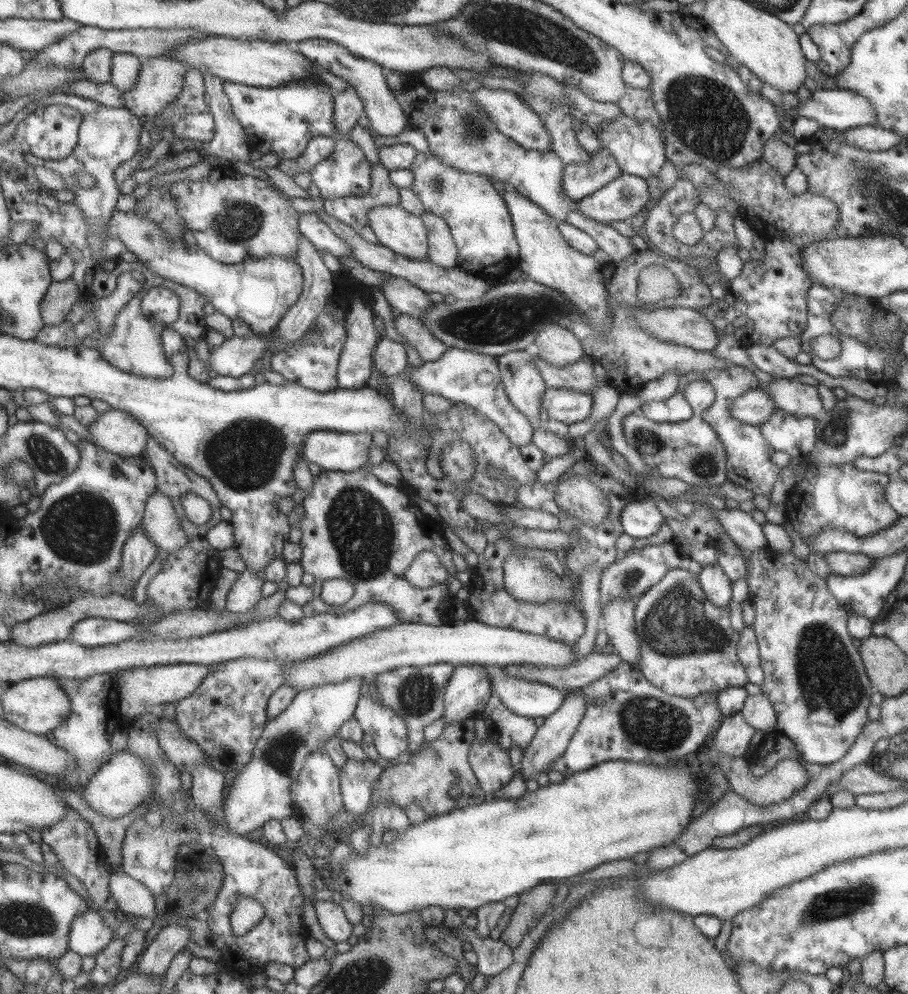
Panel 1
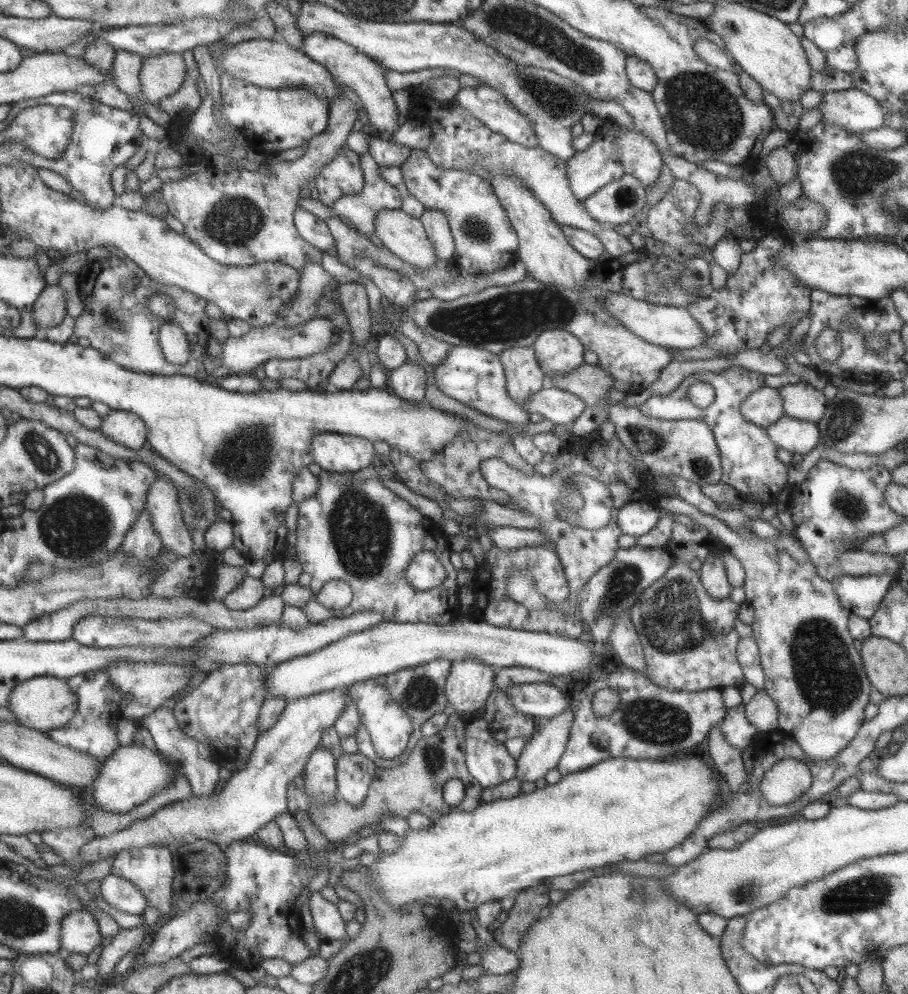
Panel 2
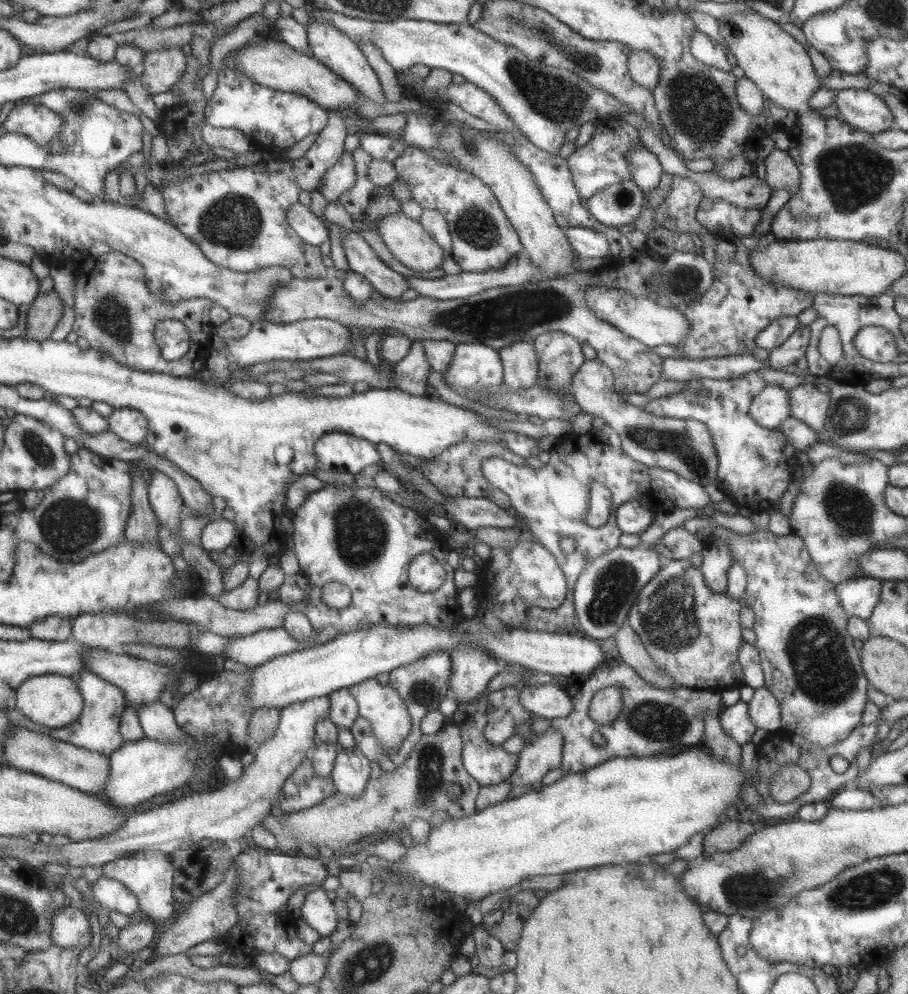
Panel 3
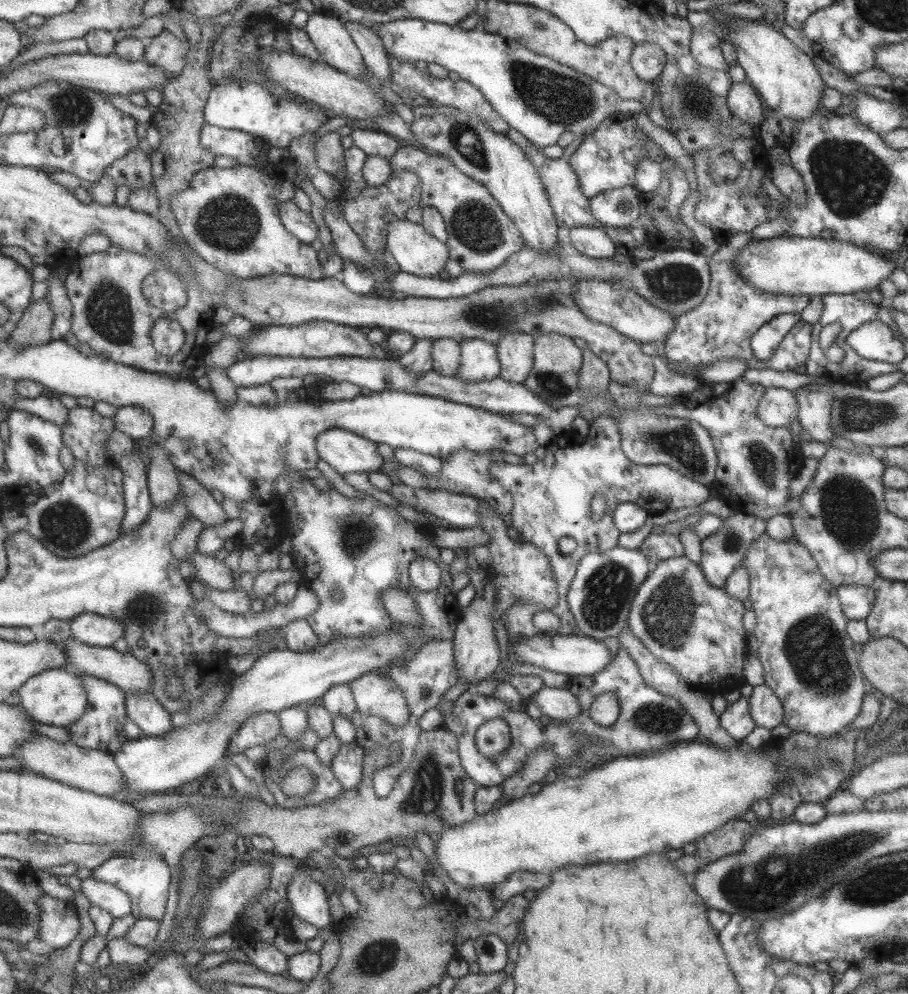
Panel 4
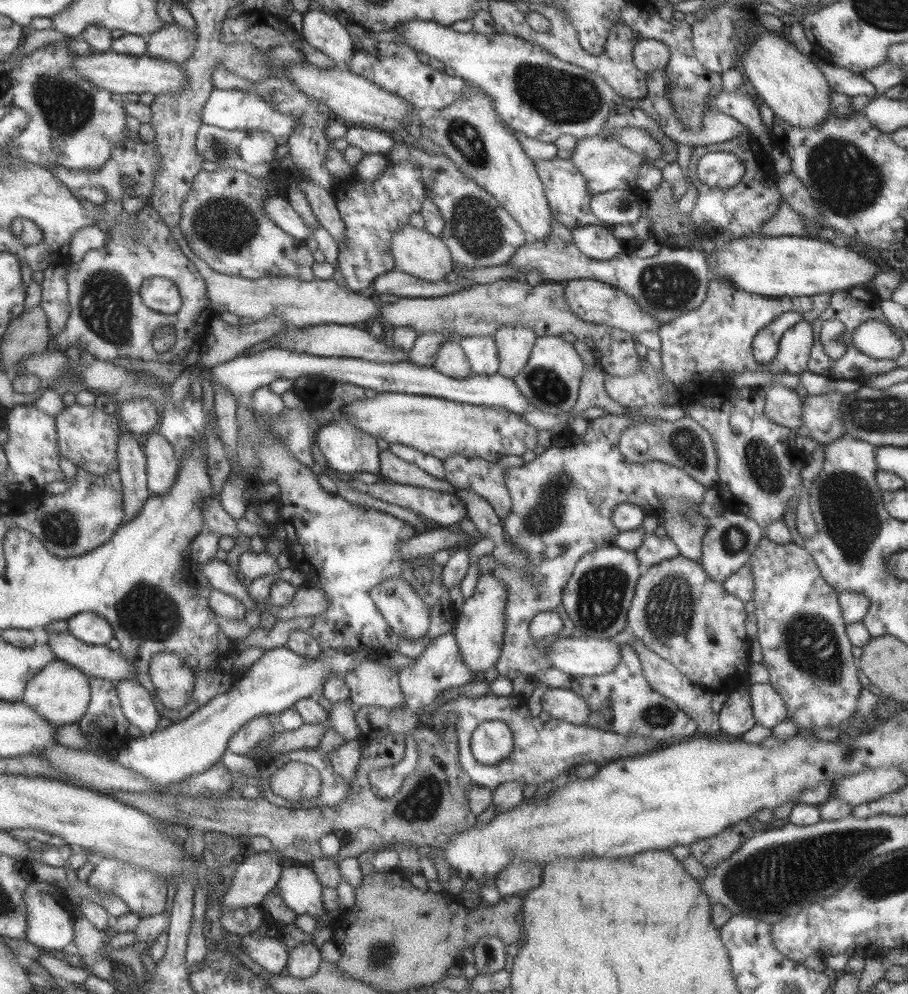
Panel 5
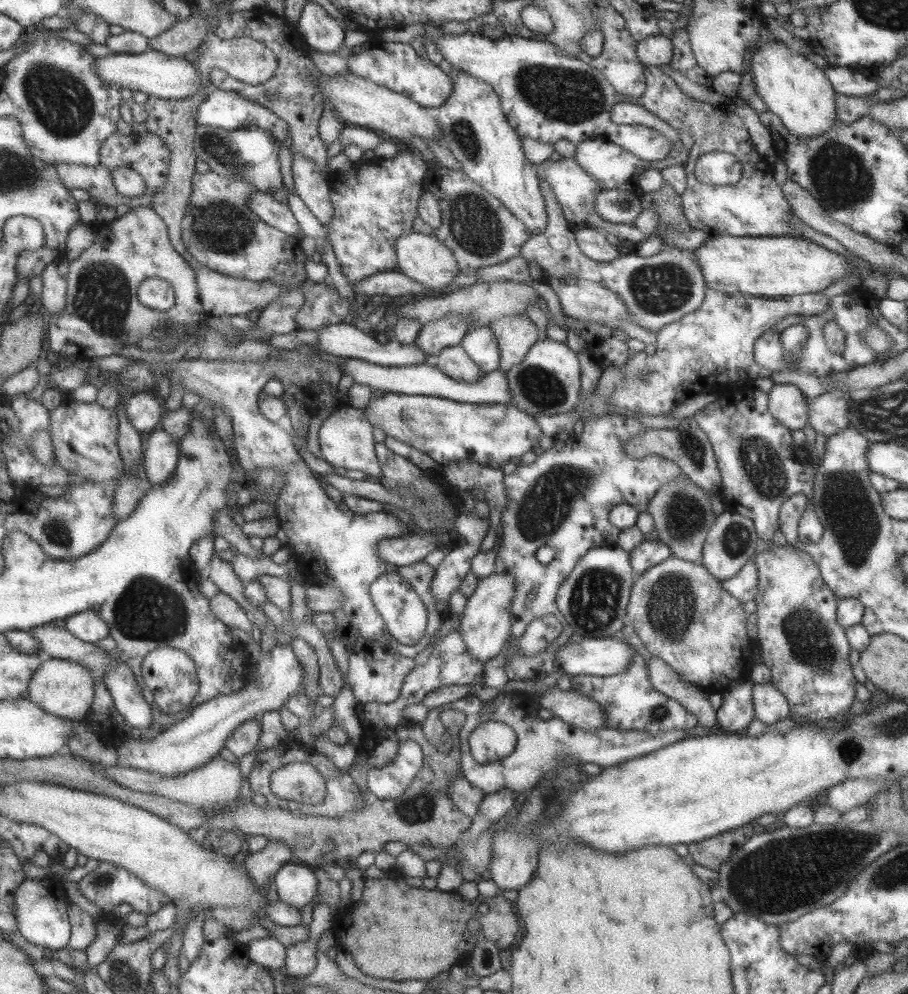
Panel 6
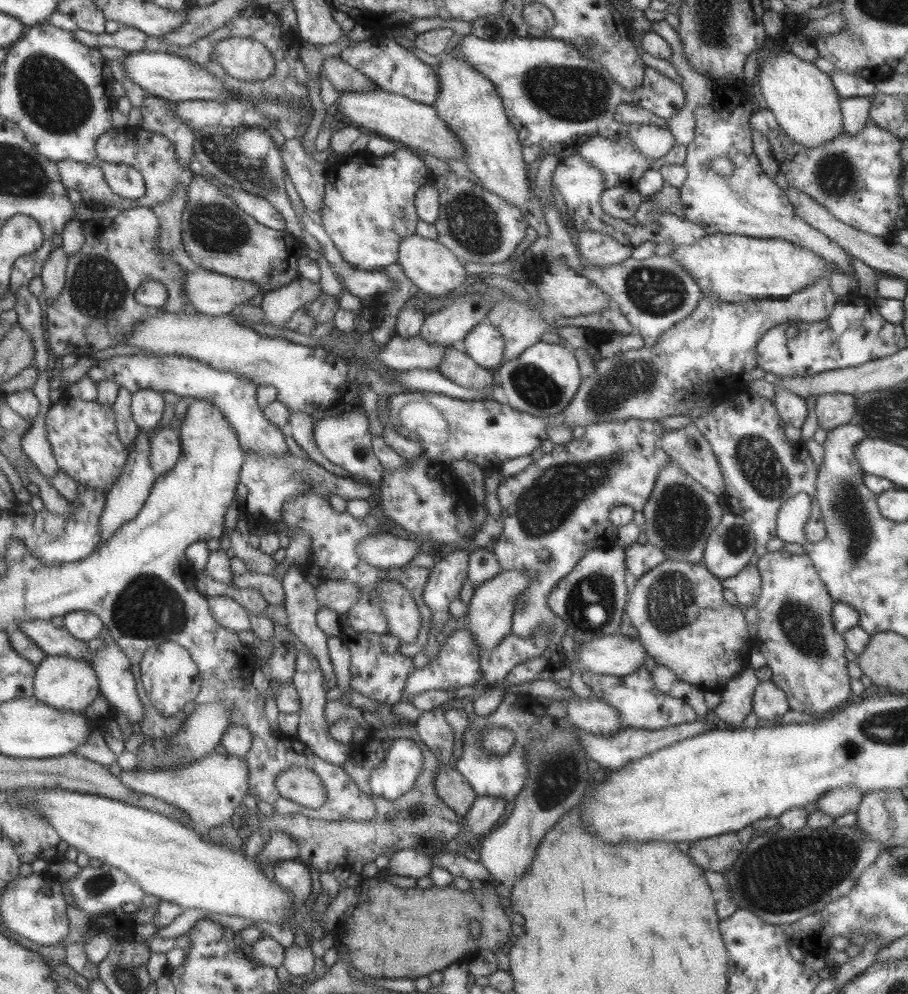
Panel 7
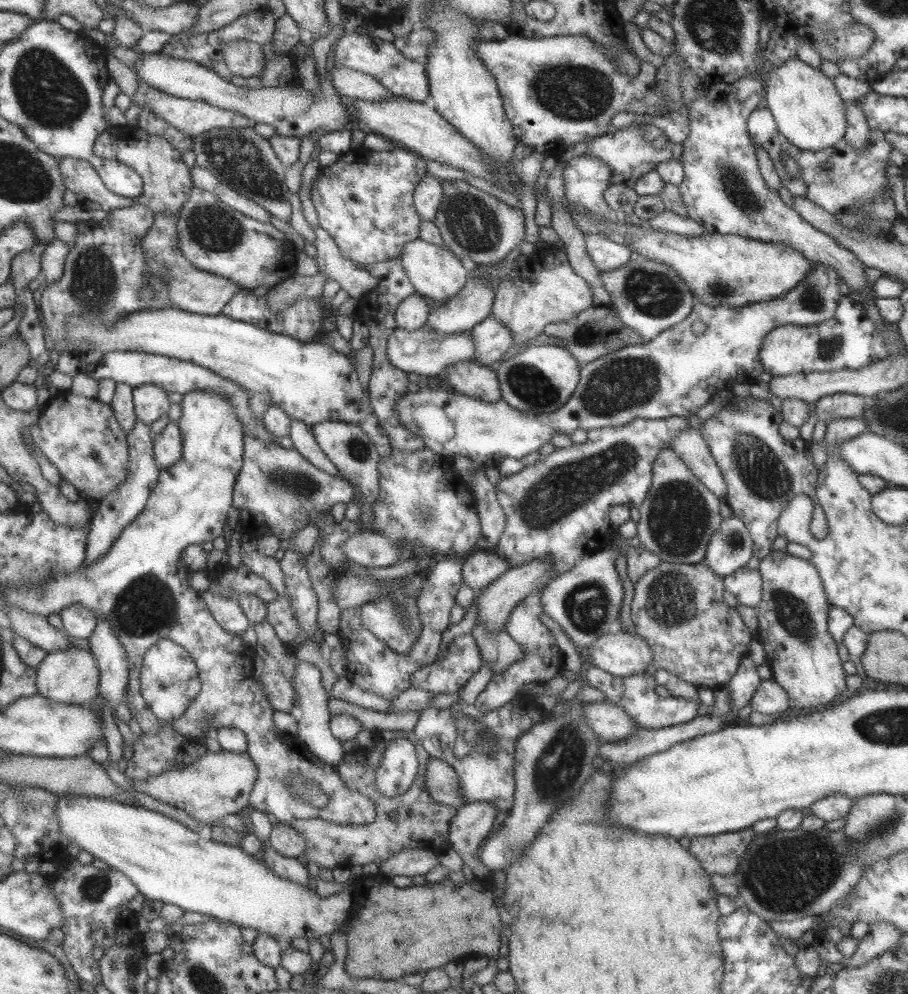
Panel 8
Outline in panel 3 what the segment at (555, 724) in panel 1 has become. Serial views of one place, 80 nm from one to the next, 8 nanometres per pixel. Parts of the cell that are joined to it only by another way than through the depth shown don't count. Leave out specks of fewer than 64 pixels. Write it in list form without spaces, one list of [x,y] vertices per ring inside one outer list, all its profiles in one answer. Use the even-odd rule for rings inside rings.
[[[549,727],[529,745],[525,745],[517,756],[515,771],[508,779],[513,788],[535,784],[550,770],[559,769],[563,744],[561,734]]]

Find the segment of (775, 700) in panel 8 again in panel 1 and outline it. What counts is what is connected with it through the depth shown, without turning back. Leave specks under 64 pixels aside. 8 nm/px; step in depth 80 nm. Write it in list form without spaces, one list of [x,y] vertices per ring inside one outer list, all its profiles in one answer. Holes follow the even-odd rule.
[[[762,693],[747,695],[740,710],[744,721],[755,730],[769,733],[776,727],[776,712],[771,701]]]

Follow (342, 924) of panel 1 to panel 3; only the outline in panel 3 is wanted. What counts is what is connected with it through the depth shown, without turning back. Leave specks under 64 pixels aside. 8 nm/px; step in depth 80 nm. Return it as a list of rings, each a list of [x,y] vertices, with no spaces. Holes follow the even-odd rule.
[[[325,887],[307,892],[303,896],[299,912],[300,917],[319,935],[328,937],[335,930],[338,918],[332,900],[325,895]]]

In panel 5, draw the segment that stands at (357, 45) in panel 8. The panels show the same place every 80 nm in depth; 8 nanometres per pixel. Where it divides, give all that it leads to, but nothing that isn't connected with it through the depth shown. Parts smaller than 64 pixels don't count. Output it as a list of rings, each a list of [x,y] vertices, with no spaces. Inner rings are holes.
[[[381,42],[375,56],[367,56],[359,48],[356,51],[345,67],[349,72],[370,80],[387,92],[400,96],[418,111],[445,108],[457,100],[464,93],[464,88],[469,85],[461,77],[449,76],[445,71],[431,68],[426,63],[421,64],[412,48],[399,43]]]

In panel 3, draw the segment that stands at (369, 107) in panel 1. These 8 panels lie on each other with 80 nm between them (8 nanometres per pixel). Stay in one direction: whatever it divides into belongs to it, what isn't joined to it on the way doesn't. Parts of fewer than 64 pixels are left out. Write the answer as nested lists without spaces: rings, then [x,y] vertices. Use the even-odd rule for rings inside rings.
[[[311,21],[306,26],[306,35],[309,43],[309,55],[315,58],[317,62],[327,66],[337,76],[344,78],[348,83],[351,83],[357,92],[367,100],[373,100],[377,103],[384,101],[381,85],[373,72],[372,67],[369,67],[367,60],[363,57],[363,53],[346,34],[343,34],[338,28],[325,21]]]

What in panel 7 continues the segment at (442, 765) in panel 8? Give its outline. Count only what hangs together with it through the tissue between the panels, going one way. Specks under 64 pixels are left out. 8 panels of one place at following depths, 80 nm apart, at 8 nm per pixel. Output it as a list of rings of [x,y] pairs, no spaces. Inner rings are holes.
[[[441,766],[433,782],[435,795],[457,815],[467,814],[477,796],[466,779],[451,766]]]

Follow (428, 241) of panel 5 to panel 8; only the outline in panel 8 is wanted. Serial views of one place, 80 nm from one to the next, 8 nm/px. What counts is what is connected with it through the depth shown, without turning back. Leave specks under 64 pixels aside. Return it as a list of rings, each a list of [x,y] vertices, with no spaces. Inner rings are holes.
[[[419,237],[403,245],[399,260],[415,293],[428,300],[433,306],[455,297],[467,280],[467,270],[461,266],[460,260],[455,258],[453,253],[437,247],[436,244],[429,244]]]

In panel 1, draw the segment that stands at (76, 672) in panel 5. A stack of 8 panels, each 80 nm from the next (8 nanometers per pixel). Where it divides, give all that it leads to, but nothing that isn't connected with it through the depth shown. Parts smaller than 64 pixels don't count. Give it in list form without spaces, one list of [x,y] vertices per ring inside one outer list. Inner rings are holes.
[[[56,677],[31,678],[18,682],[7,690],[1,702],[6,710],[5,719],[39,736],[59,729],[72,716],[74,706],[68,692]]]

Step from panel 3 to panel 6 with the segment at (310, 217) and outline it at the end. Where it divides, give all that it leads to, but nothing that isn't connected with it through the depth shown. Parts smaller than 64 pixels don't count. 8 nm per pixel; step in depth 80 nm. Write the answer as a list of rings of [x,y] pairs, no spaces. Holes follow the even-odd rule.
[[[257,191],[248,194],[246,203],[261,222],[291,236],[296,236],[301,231],[287,203],[281,204],[268,194]]]

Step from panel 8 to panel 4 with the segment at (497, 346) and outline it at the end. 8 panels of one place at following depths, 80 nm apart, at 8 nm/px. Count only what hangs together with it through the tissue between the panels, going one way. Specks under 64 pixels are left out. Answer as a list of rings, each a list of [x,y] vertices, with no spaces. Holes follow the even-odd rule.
[[[465,339],[460,342],[459,370],[453,377],[463,384],[489,382],[500,372],[496,345],[479,339]]]

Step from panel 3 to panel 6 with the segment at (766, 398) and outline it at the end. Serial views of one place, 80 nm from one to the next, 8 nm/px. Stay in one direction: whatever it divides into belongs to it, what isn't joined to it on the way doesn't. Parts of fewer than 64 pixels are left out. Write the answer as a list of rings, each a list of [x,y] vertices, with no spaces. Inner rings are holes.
[[[774,384],[768,396],[771,416],[789,430],[802,429],[807,424],[807,404],[802,393],[789,384]]]

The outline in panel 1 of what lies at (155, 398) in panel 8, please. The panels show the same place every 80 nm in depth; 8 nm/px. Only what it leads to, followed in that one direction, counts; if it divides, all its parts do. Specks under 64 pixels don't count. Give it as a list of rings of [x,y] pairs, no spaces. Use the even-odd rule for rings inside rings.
[[[109,409],[89,426],[94,445],[119,456],[143,456],[148,433],[131,413]]]

